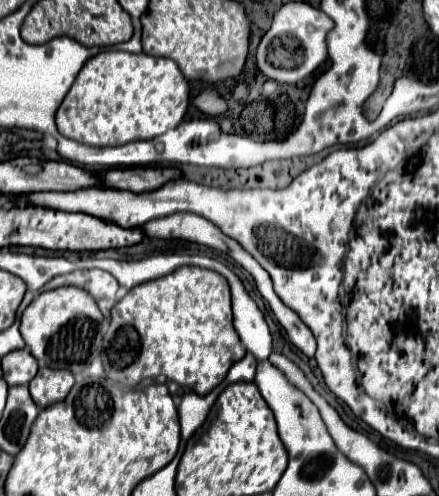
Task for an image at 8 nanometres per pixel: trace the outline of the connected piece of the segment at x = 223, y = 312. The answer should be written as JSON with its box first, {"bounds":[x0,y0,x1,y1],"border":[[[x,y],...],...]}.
{"bounds":[103,266,245,394],"border":[[[183,266],[171,272],[171,276],[161,276],[159,280],[149,280],[139,288],[131,288],[115,308],[111,308],[111,324],[103,338],[103,348],[105,374],[113,382],[133,388],[143,378],[167,376],[167,380],[173,380],[197,394],[211,392],[227,376],[227,370],[245,356],[245,348],[231,322],[227,280],[219,272],[199,266]]]}

